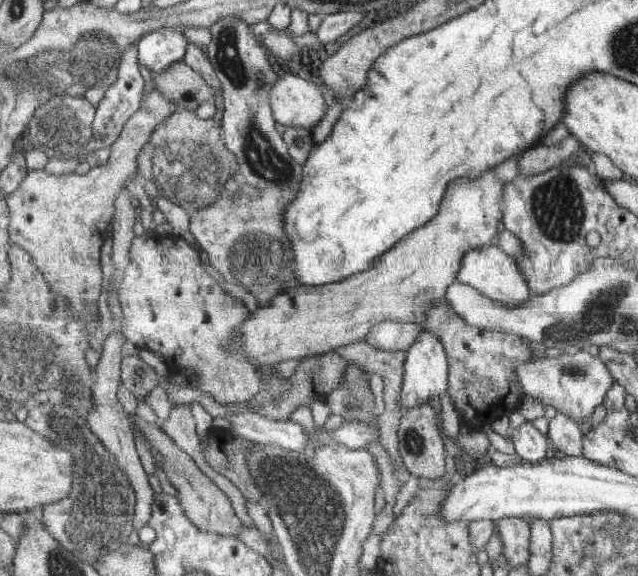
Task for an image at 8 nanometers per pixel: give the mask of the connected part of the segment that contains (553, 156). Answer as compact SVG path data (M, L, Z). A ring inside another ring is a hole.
M571 134L548 147L537 144L522 154L520 174L542 174L553 167L562 166L563 161L574 156L580 148L580 142Z

